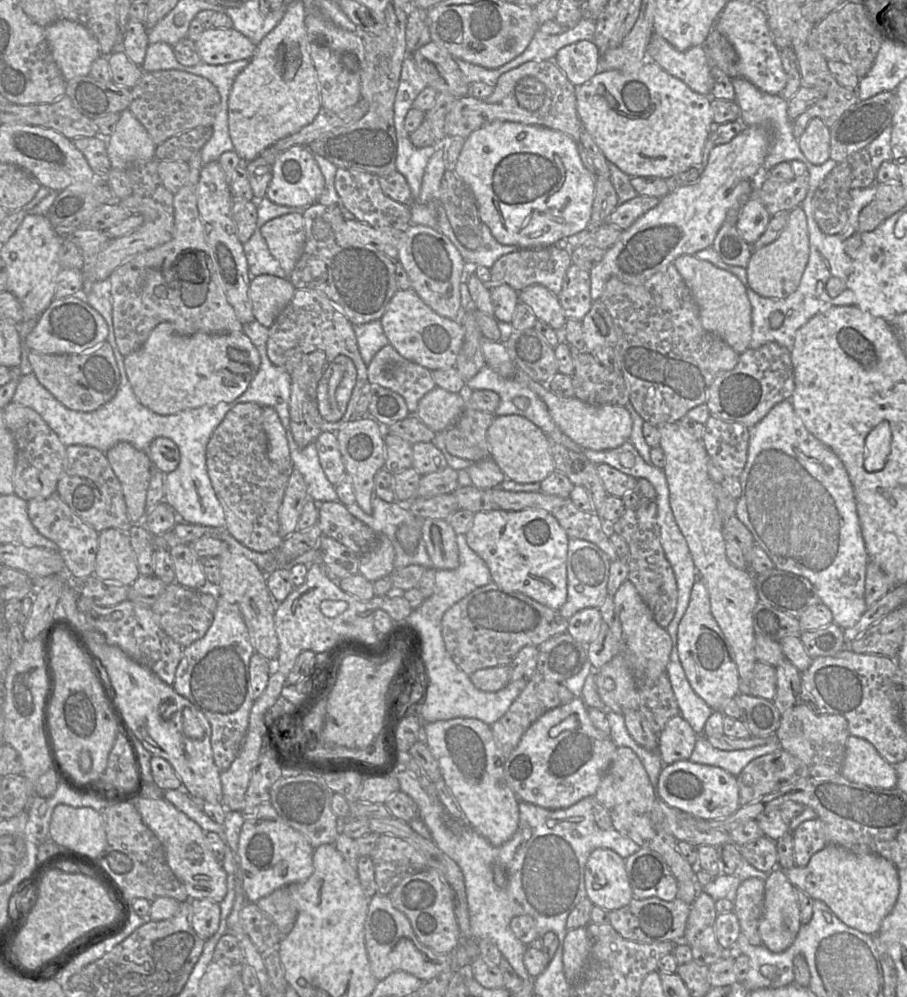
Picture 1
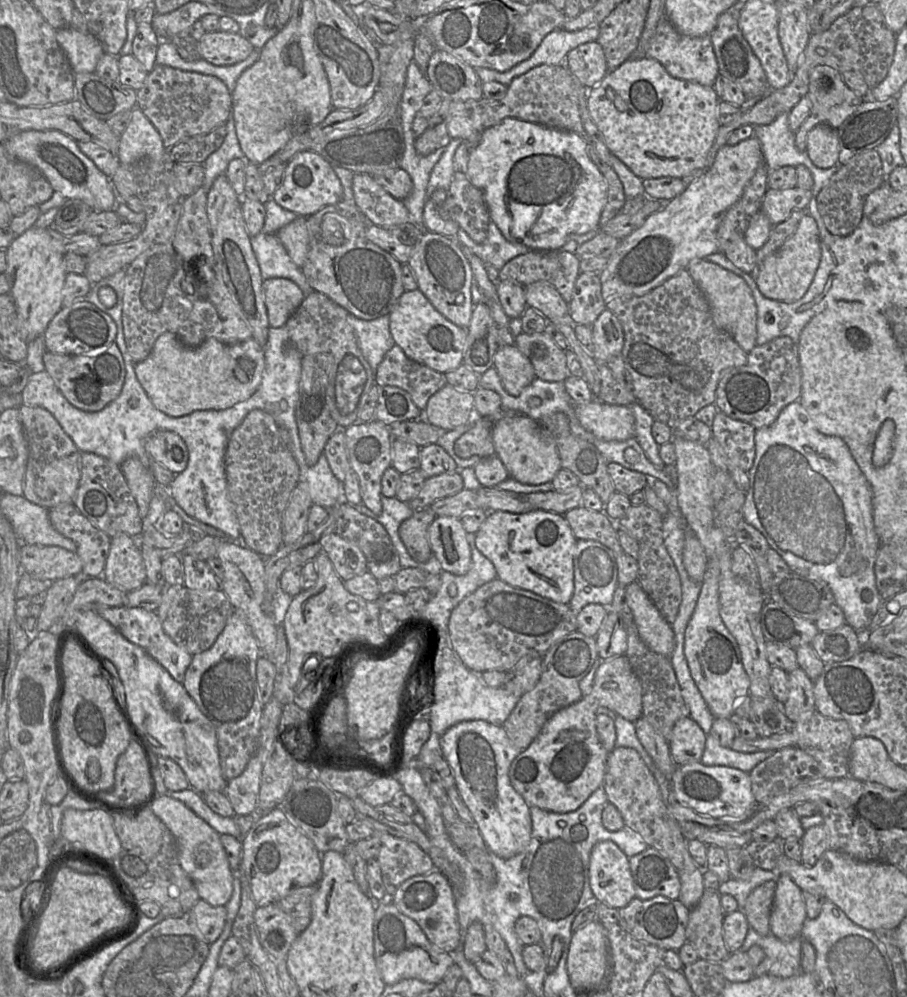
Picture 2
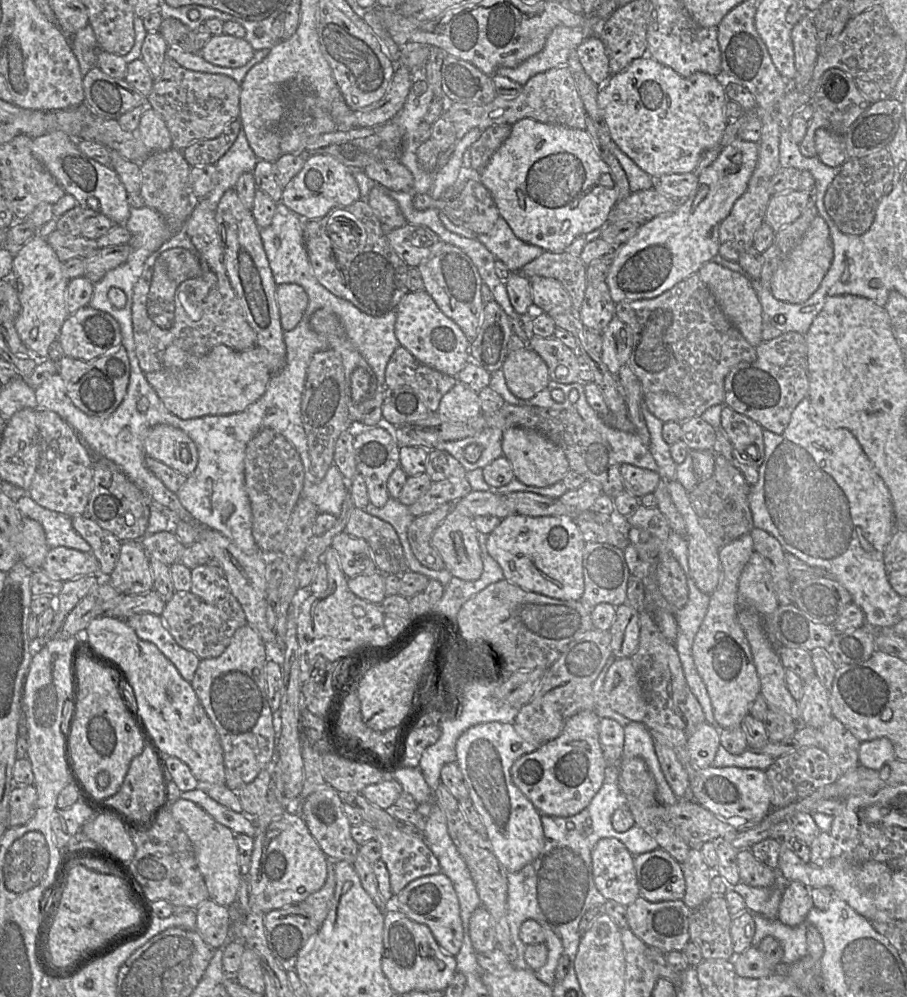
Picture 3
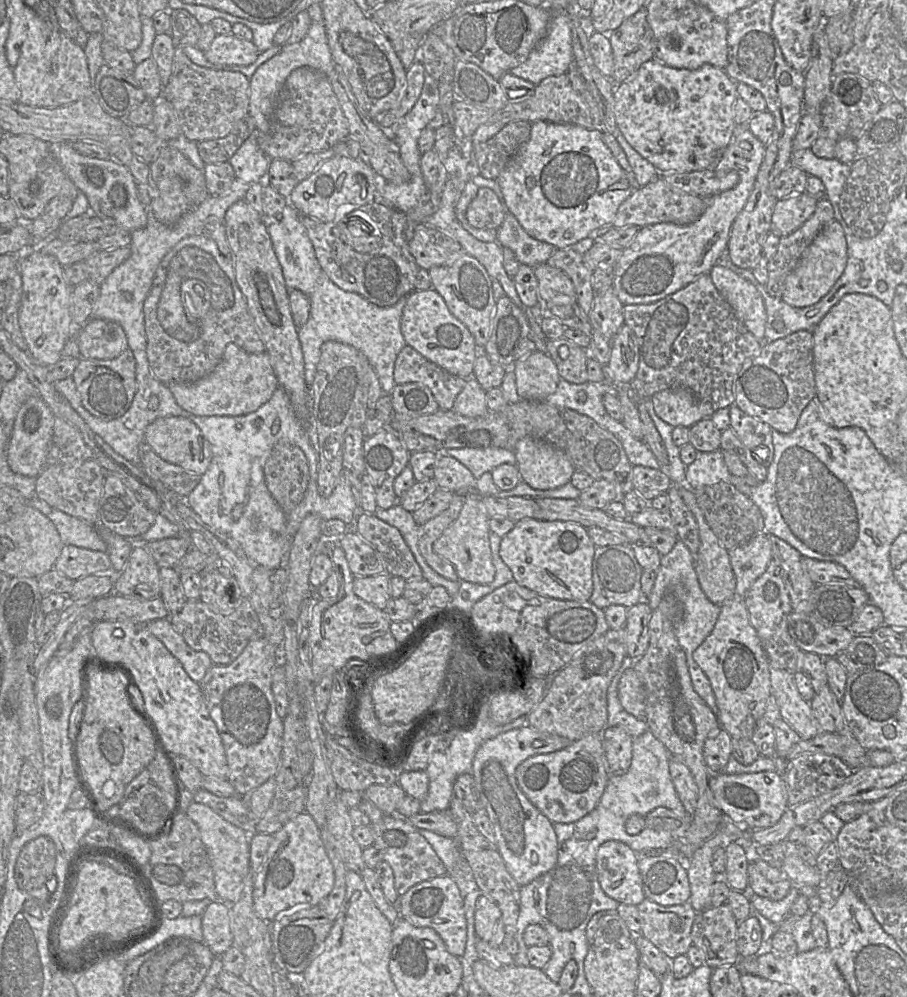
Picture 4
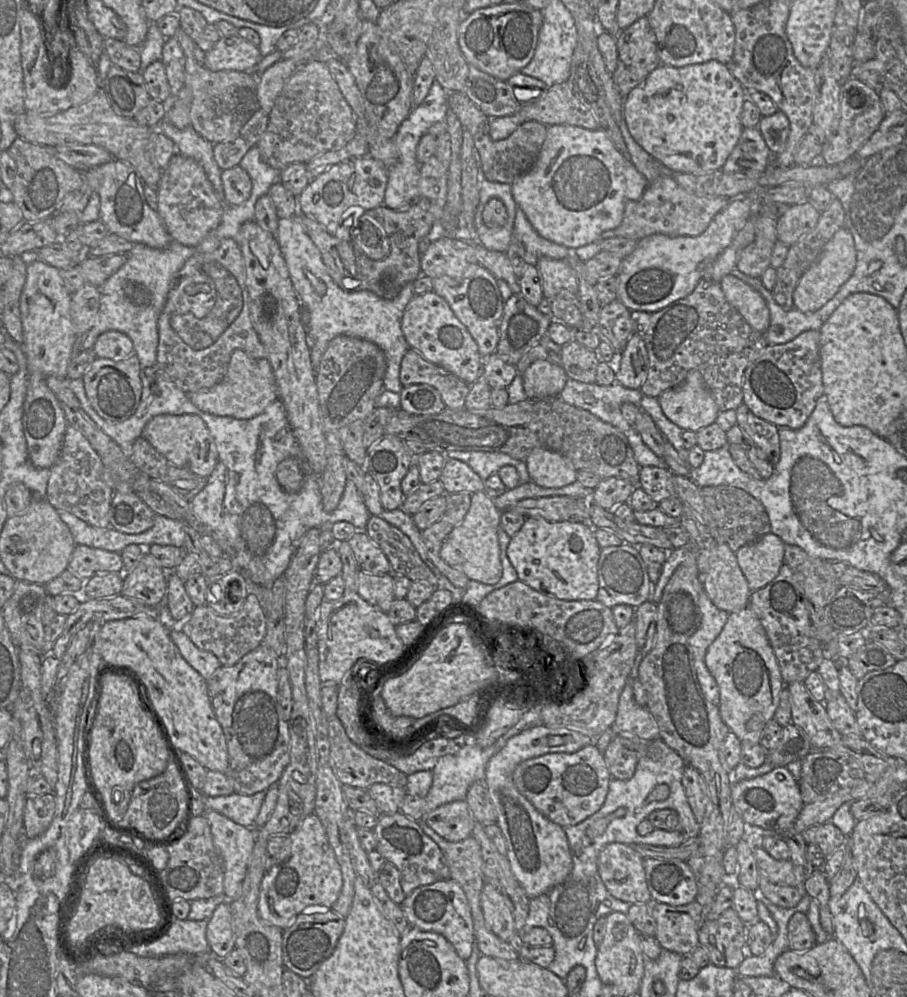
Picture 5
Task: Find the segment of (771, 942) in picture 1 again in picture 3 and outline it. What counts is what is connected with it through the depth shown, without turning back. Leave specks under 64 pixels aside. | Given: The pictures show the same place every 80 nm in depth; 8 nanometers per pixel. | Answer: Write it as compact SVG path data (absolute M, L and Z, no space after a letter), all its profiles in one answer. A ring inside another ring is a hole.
M797 881L787 882L779 904L777 919L781 921L783 924L791 927L797 926L802 922L804 922L806 920L808 911L813 907L813 902L810 896L809 889L814 889L814 888L807 888L806 886Z

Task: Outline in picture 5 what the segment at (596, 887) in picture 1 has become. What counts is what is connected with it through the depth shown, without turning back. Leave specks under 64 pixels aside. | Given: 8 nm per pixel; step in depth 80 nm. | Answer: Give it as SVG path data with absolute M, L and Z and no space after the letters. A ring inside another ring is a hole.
M610 843L598 855L598 873L616 899L633 904L652 900L649 892L643 858L630 845Z

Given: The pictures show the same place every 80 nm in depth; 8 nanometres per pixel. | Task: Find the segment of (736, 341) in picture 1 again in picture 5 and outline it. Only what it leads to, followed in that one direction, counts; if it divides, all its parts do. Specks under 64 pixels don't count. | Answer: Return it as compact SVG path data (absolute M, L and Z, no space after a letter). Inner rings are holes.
M732 273L725 275L719 284L726 300L745 321L754 330L766 333L770 312L761 294Z

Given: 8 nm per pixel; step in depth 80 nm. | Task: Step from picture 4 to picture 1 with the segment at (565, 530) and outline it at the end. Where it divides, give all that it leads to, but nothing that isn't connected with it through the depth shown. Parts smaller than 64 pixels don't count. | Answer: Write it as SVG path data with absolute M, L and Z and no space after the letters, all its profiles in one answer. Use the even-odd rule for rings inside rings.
M543 509L476 512L465 538L468 546L488 566L493 583L520 592L554 610L564 605L569 536L550 512Z

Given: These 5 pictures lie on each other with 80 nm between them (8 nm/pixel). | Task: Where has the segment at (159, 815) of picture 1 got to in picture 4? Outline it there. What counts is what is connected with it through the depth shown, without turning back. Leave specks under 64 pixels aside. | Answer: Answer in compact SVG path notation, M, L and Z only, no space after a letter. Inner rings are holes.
M192 802L185 814L198 826L202 842L206 848L213 873L216 891L219 897L236 902L243 889L250 870L250 837L241 828L226 821L210 807Z

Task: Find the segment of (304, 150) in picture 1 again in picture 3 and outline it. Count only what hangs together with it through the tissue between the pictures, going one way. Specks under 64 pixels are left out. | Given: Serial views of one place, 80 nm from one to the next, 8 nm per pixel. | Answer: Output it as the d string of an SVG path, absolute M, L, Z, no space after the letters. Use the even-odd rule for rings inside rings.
M313 154L302 170L284 187L280 202L303 220L311 220L323 218L332 208L349 206L361 199L360 188L352 169L330 155Z

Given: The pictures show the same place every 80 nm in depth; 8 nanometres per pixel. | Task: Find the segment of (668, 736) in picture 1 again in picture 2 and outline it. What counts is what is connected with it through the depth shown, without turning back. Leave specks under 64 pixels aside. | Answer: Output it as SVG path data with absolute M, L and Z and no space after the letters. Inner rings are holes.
M690 717L679 719L667 740L673 760L678 765L701 763L707 736Z

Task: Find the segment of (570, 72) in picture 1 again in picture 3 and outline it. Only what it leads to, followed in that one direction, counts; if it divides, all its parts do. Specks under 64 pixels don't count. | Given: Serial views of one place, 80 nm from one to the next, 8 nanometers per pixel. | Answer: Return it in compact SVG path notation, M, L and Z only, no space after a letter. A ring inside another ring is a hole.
M591 36L577 47L576 53L586 74L597 85L602 86L611 76L609 58L605 46L597 36Z

